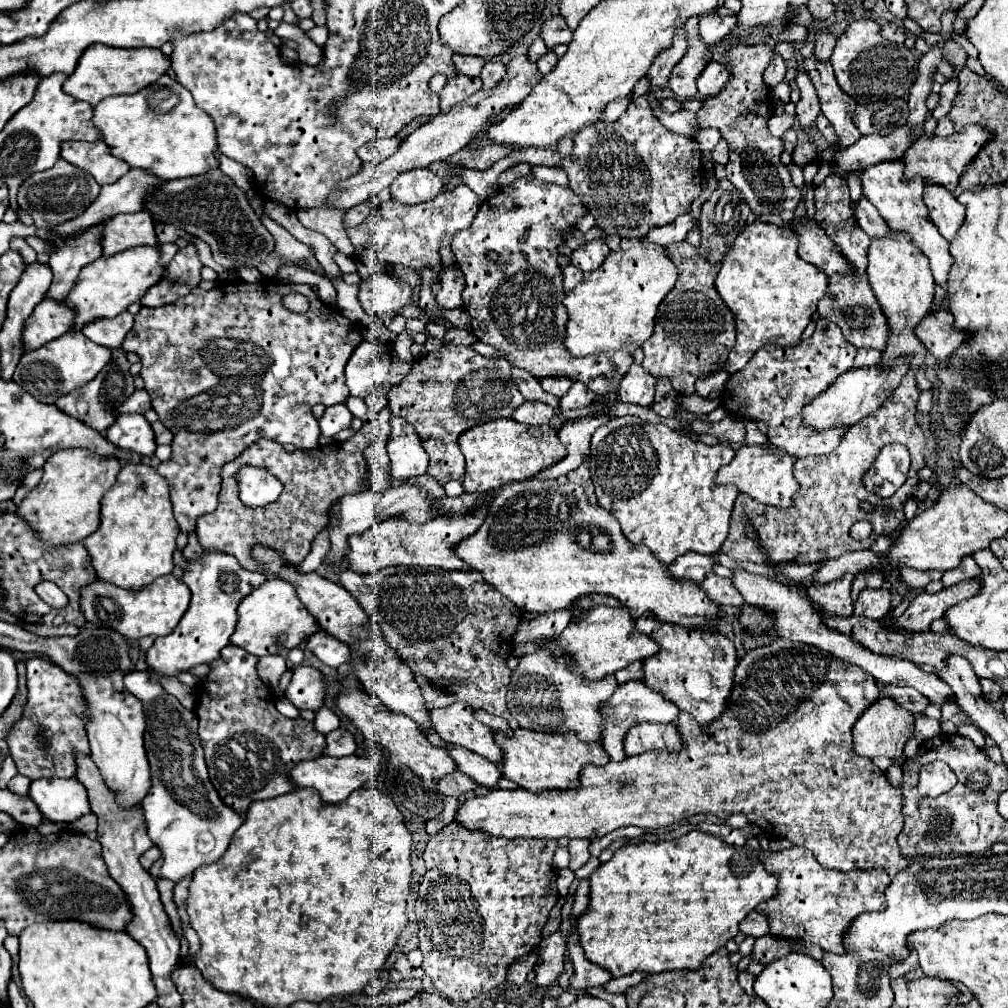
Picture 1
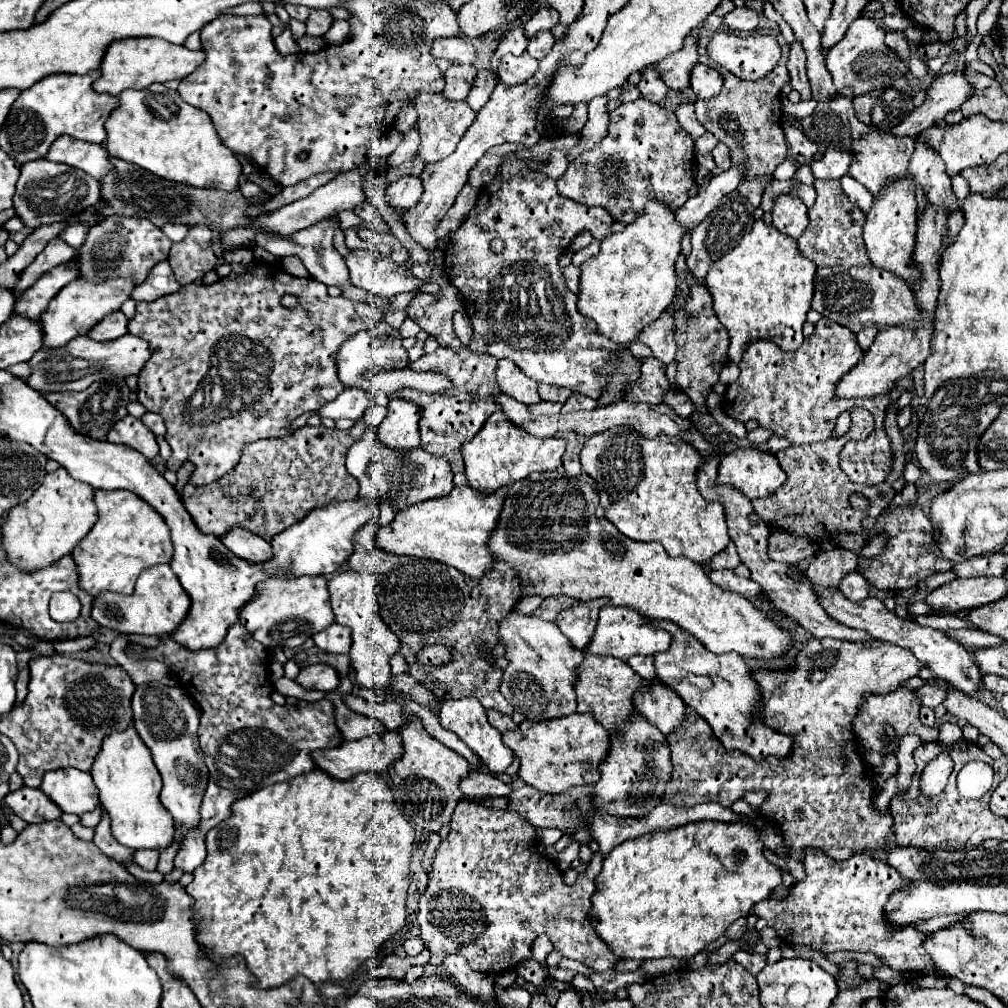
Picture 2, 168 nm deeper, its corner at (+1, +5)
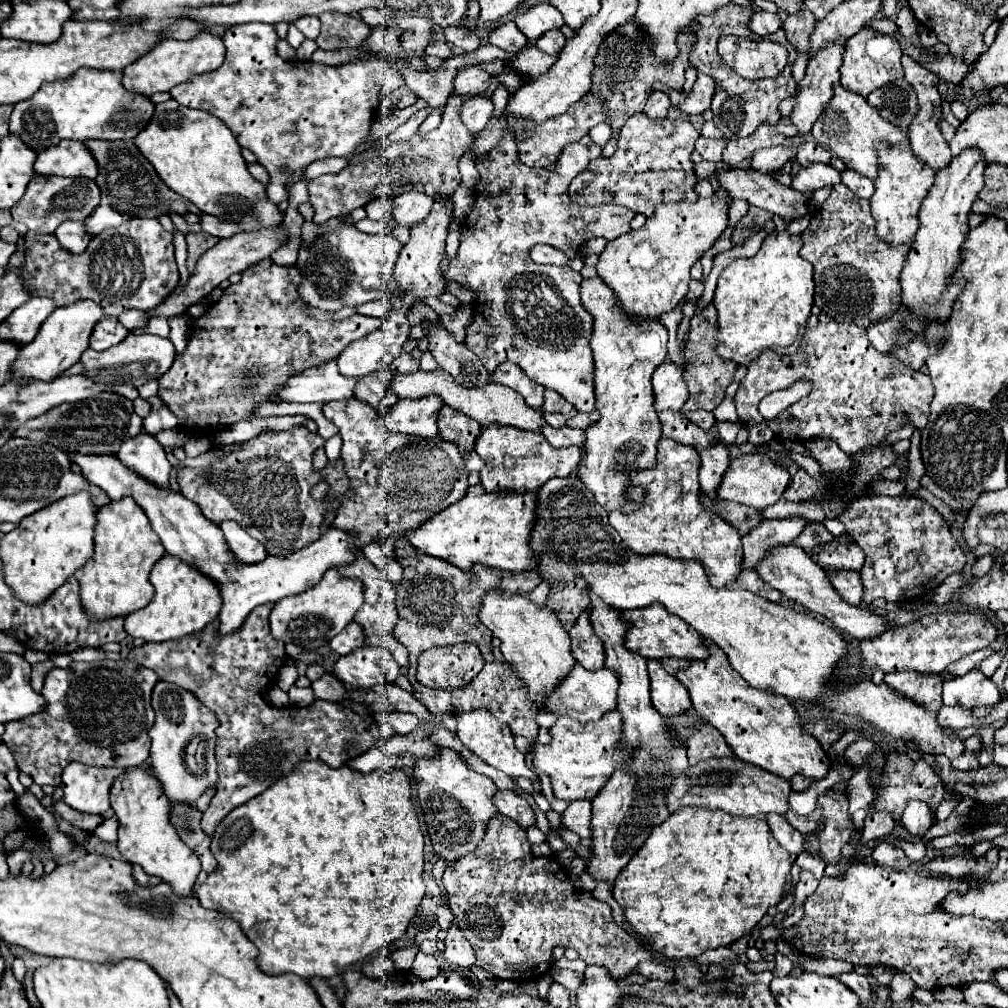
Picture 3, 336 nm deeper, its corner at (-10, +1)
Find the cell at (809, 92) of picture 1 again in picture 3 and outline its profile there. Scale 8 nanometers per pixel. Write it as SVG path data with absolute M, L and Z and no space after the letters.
M805 5L801 7L801 13L795 15L787 15L783 29L787 33L787 39L797 47L797 51L809 51L809 35L815 29L817 19L813 17L813 13L809 13L809 9L805 9Z

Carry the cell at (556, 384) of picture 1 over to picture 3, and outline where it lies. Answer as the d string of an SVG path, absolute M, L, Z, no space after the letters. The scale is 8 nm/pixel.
M545 389L545 403L541 409L549 411L549 413L571 413L571 411L575 411L573 405L569 405L559 393L553 393L551 389Z

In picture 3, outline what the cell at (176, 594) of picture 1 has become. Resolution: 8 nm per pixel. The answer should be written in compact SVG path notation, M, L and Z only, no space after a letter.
M165 553L153 567L149 579L155 589L151 603L125 617L125 631L131 637L141 637L155 643L181 639L185 635L199 633L219 615L221 593L217 585L213 585L213 581L209 581L209 577L205 577L203 573L197 573L197 569L193 569L189 563L177 561L177 557Z

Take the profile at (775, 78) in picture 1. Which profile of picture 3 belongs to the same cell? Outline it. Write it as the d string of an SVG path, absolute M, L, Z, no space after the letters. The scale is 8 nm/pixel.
M721 37L719 55L745 79L765 79L779 75L787 65L787 49L773 41L751 41L743 37Z

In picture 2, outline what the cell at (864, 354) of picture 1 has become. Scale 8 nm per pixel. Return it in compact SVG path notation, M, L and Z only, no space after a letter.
M874 327L862 329L862 331L858 331L858 333L856 333L856 337L858 337L858 343L860 343L862 351L866 351L866 349L868 349L868 347L874 343L874 337L876 337L876 329L874 329Z

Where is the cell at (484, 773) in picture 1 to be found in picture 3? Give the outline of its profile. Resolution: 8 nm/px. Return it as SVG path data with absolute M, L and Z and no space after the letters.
M387 683L385 685L387 689L387 699L391 705L395 705L397 711L403 711L403 713L413 713L417 715L421 721L433 721L433 713L429 713L419 701L415 701L415 697L411 697L411 693L403 691L401 687L397 687L395 683Z

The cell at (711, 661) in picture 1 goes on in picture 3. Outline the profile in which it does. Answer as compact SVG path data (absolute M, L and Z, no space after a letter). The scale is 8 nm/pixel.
M705 641L709 647L707 661L691 661L687 669L677 673L677 679L685 685L691 697L691 705L697 715L713 725L733 749L737 757L747 763L753 763L769 773L775 773L787 781L793 775L805 775L809 779L823 779L829 773L827 753L813 735L803 731L801 719L797 717L795 707L785 697L773 697L765 691L753 689L725 657L723 649Z

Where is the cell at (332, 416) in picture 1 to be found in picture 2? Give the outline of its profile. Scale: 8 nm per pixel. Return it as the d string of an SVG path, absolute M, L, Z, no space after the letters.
M344 389L334 401L326 403L318 411L318 415L320 417L330 417L334 421L338 421L342 417L358 421L364 415L368 405L370 405L370 397L368 397L366 391L362 391L362 389Z

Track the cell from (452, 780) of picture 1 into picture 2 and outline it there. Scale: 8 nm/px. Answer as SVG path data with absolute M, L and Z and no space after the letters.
M470 771L468 777L462 779L460 789L466 797L476 797L476 799L508 797L512 793L510 785L506 785L492 773L480 773L480 771Z

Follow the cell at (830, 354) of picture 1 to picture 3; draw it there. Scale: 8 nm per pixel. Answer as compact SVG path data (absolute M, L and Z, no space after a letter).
M819 315L819 325L807 329L805 347L793 355L773 351L761 353L747 365L747 375L735 395L741 423L749 429L759 423L759 401L779 389L789 389L795 381L811 381L811 393L793 403L779 417L767 421L777 439L809 441L815 437L833 439L845 453L853 455L865 445L881 443L891 431L911 423L924 429L928 422L933 385L925 373L901 365L893 353L879 353L865 337L865 329L853 323L837 323L829 315Z

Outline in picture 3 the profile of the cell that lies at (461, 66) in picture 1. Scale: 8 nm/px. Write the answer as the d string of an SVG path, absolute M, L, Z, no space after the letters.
M439 41L431 43L426 48L425 53L430 56L441 57L441 59L447 59L447 57L453 55L453 51L449 49L449 45L445 45L443 41L441 41L441 43L439 43Z

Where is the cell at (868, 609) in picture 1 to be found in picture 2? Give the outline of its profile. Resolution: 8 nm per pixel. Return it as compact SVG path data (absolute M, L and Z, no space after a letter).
M854 571L842 579L840 591L850 601L864 601L870 595L870 585L866 585L866 579Z

